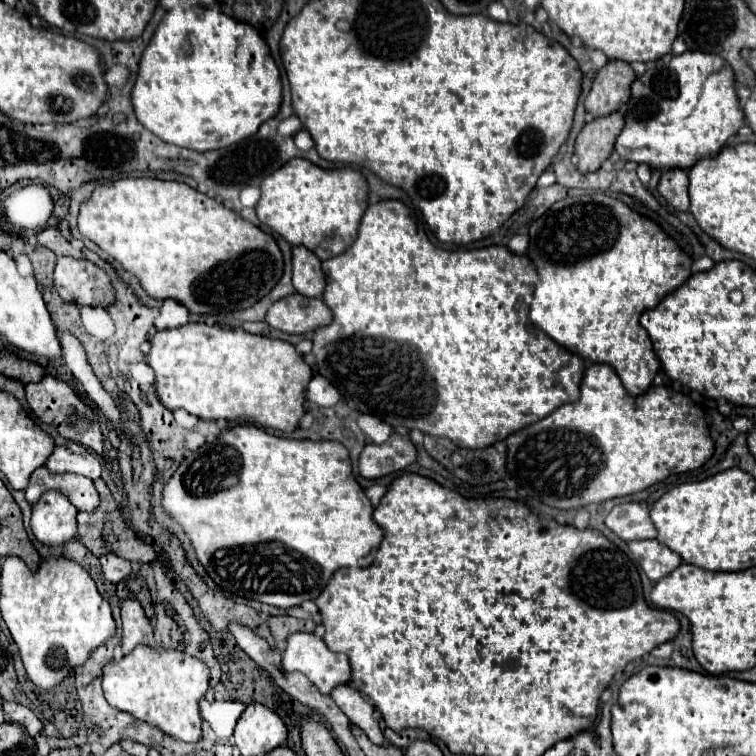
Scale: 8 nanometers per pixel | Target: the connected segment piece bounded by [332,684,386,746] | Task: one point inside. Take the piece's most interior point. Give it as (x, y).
(351, 703)

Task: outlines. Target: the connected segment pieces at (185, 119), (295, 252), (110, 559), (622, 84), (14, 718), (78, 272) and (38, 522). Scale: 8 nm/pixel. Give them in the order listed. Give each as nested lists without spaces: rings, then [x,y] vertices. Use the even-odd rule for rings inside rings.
[[[178,6],[164,16],[142,54],[140,72],[132,88],[132,102],[138,120],[164,142],[196,152],[220,150],[254,136],[262,122],[278,114],[282,80],[268,44],[256,28],[214,8]]]
[[[304,246],[292,248],[292,282],[296,292],[318,298],[326,288],[326,276],[322,272],[322,262]]]
[[[104,554],[100,556],[100,564],[102,564],[102,574],[108,582],[118,584],[120,580],[124,580],[126,576],[132,574],[132,566],[128,560],[116,556],[116,554]]]
[[[608,62],[592,82],[592,90],[584,102],[586,110],[596,118],[620,110],[622,102],[626,104],[630,100],[630,86],[634,80],[636,72],[630,68],[628,62]]]
[[[2,700],[2,712],[4,712],[4,718],[8,722],[22,722],[26,726],[28,734],[32,734],[32,736],[38,736],[42,732],[42,722],[38,720],[38,716],[28,706]]]
[[[60,256],[54,270],[54,284],[62,300],[78,306],[108,308],[116,300],[110,276],[90,260]]]
[[[50,490],[32,506],[30,528],[42,544],[64,544],[78,534],[76,514],[78,510],[62,492]]]

